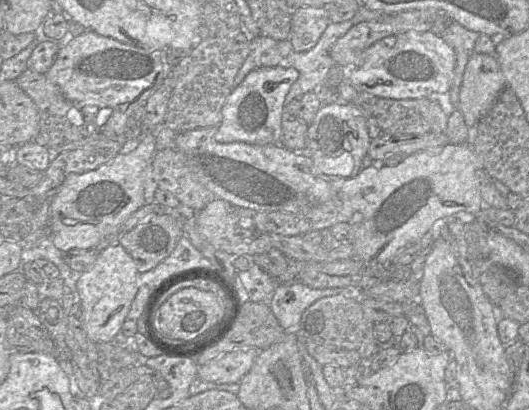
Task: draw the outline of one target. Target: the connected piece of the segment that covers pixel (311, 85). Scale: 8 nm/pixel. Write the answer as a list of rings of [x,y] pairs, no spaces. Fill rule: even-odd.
[[[351,20],[340,23],[329,23],[318,43],[305,52],[293,52],[283,58],[279,65],[293,67],[299,72],[299,78],[291,86],[284,108],[295,98],[307,92],[317,92],[324,87],[325,78],[335,64],[330,56],[334,43],[353,26]]]

